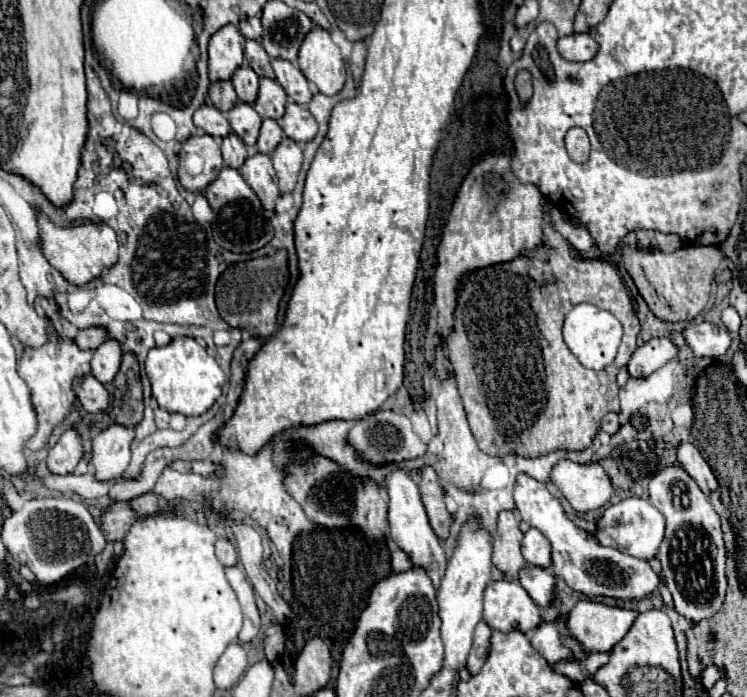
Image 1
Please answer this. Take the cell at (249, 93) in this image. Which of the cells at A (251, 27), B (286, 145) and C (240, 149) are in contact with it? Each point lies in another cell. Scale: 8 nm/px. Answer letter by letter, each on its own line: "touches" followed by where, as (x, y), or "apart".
A: apart
B: apart
C: apart

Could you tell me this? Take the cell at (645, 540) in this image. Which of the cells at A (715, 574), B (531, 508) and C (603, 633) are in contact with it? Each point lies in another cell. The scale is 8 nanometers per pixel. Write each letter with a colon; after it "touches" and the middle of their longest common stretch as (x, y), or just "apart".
A: touches (665, 522)
B: touches (615, 548)
C: apart

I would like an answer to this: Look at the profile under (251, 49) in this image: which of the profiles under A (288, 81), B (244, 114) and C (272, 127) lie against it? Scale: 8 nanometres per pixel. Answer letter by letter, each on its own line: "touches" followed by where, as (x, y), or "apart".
A: touches (273, 70)
B: apart
C: apart

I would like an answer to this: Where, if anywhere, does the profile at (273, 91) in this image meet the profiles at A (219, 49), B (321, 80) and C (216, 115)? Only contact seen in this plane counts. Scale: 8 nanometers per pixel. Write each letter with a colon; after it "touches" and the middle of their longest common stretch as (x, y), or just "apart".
A: apart
B: apart
C: apart

